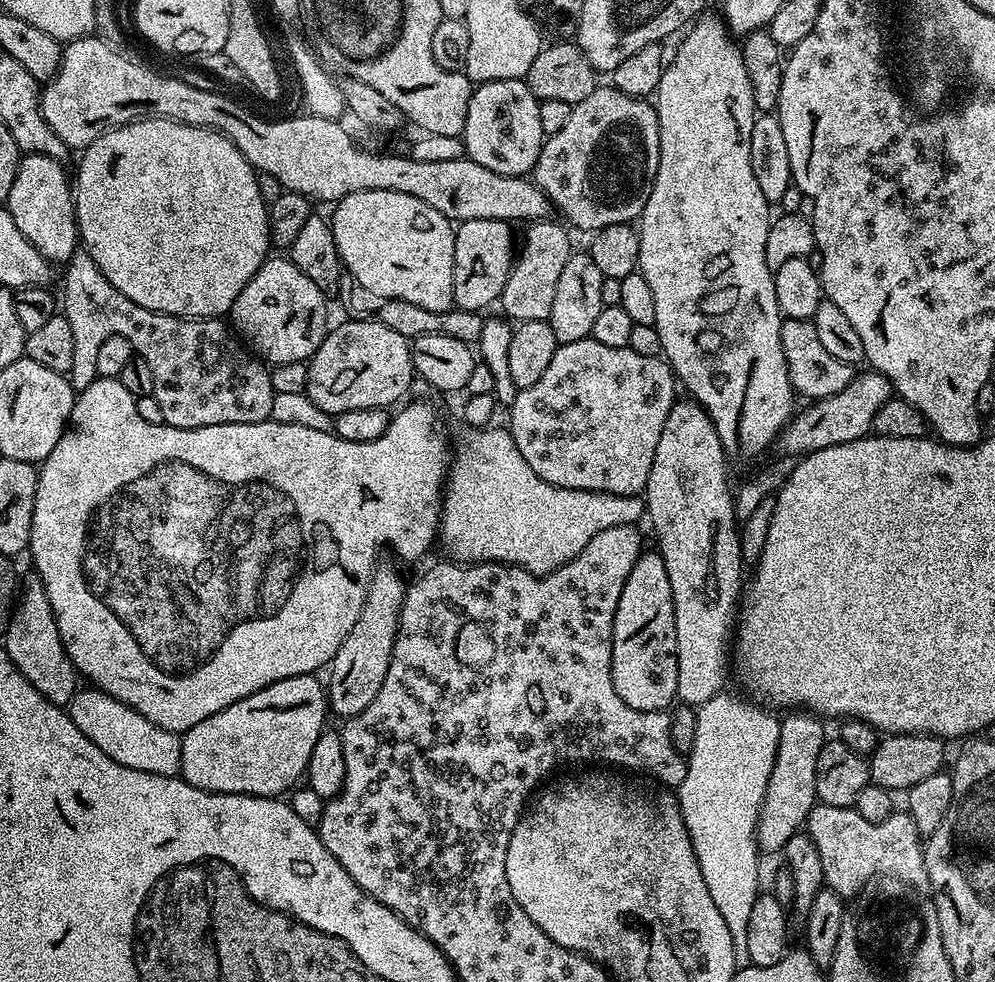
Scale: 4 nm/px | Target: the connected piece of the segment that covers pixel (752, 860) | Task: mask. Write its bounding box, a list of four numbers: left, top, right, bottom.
[678,690,780,966]

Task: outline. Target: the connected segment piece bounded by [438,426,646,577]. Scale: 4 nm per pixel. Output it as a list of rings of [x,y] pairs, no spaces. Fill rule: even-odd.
[[[487,426],[484,428],[469,427],[464,430],[457,440],[454,440],[454,455],[451,457],[448,465],[448,475],[442,493],[442,507],[440,509],[440,526],[438,529],[438,544],[444,547],[444,552],[449,561],[457,564],[516,564],[519,568],[525,568],[526,571],[532,572],[538,577],[543,577],[546,572],[553,572],[555,568],[560,568],[564,564],[570,563],[576,555],[586,546],[586,542],[590,542],[590,538],[594,538],[594,534],[598,534],[602,530],[610,530],[610,526],[618,526],[619,524],[635,525],[639,516],[643,517],[646,512],[646,505],[640,496],[619,496],[618,494],[610,494],[609,492],[591,492],[590,490],[574,490],[573,488],[563,488],[562,486],[554,486],[550,482],[546,482],[542,478],[538,478],[538,474],[534,474],[534,470],[530,470],[530,462],[526,462],[526,458],[522,458],[522,450],[518,450],[518,446],[514,442],[511,431],[507,427],[494,428],[495,426]]]

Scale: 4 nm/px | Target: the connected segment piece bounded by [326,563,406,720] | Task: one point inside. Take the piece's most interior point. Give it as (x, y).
(356, 673)

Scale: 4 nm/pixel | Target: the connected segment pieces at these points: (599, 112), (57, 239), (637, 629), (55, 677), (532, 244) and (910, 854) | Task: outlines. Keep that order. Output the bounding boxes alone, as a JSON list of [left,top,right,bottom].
[[530,86,660,234],[6,152,78,266],[612,551,678,712],[2,574,78,708],[498,218,574,321],[806,802,928,898]]

